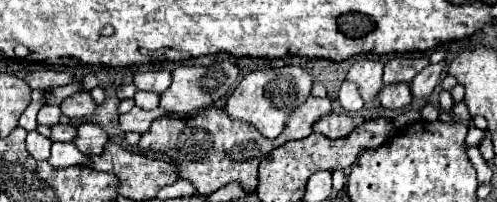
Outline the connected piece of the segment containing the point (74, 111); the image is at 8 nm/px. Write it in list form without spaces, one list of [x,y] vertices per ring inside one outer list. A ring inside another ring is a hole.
[[[82,91],[82,93],[70,95],[68,99],[64,99],[60,107],[62,107],[62,113],[68,115],[70,119],[82,119],[82,117],[92,115],[98,105],[94,103],[94,99],[88,91]]]

